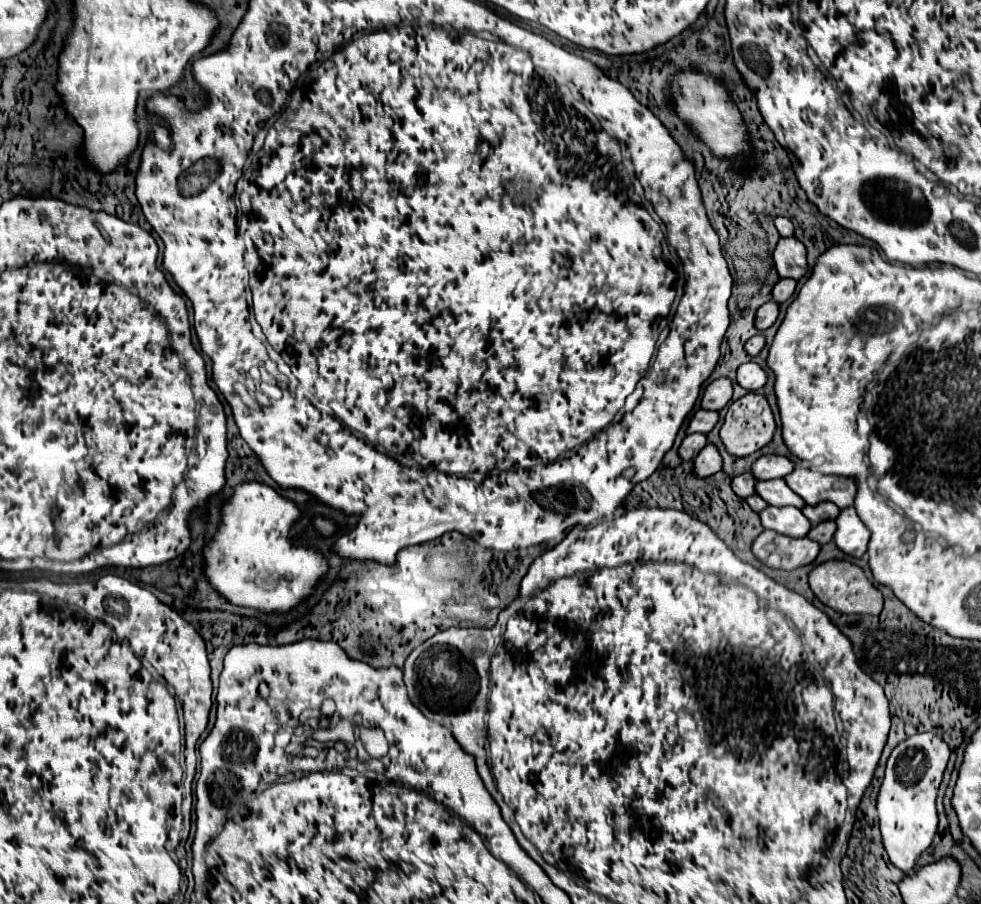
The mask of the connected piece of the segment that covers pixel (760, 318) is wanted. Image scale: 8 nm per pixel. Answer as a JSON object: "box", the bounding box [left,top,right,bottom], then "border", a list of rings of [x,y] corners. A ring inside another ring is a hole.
{"box":[756,300,780,330],"border":[[[774,300],[766,302],[766,304],[760,306],[758,312],[756,312],[756,328],[758,328],[758,330],[770,328],[770,326],[778,320],[778,314],[780,314],[780,304],[774,302]]]}

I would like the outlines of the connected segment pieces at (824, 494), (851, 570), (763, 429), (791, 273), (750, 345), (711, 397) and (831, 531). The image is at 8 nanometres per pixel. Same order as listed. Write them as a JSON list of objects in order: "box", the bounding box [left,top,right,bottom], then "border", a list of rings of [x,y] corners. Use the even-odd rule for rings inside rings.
[{"box":[786,468,856,508],"border":[[[794,468],[792,474],[788,474],[786,484],[804,498],[806,504],[820,504],[824,500],[834,502],[838,508],[848,508],[854,504],[854,496],[856,496],[856,482],[852,478],[844,478],[844,476],[824,476],[818,472],[812,472],[808,468]]]},{"box":[810,560,884,616],"border":[[[830,560],[820,566],[816,566],[810,574],[810,588],[816,594],[816,598],[830,606],[836,612],[842,614],[870,614],[878,616],[884,610],[884,596],[882,592],[866,578],[864,570],[852,562],[846,560]]]},{"box":[720,392,776,456],"border":[[[748,392],[730,404],[720,438],[730,454],[750,456],[772,440],[774,430],[776,422],[768,400],[758,392]]]},{"box":[772,238,806,280],"border":[[[780,238],[772,258],[780,278],[800,280],[806,274],[806,248],[798,238]]]},{"box":[746,334,766,356],"border":[[[758,334],[758,336],[754,336],[754,338],[750,338],[750,340],[746,342],[746,352],[748,352],[750,356],[756,356],[764,346],[766,346],[766,338],[764,338],[762,334]]]},{"box":[702,378,732,410],"border":[[[718,378],[706,386],[706,392],[702,396],[702,408],[706,410],[722,410],[732,400],[732,380],[730,378]]]},{"box":[808,520,836,544],"border":[[[828,520],[828,522],[816,524],[816,526],[810,530],[808,538],[816,540],[816,542],[820,542],[820,544],[828,544],[828,542],[834,540],[834,534],[836,534],[836,522],[834,522],[834,520]]]}]

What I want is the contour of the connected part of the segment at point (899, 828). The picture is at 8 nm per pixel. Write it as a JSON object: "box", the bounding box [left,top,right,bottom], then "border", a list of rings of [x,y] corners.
{"box":[878,732,950,872],"border":[[[924,732],[900,742],[886,764],[884,782],[878,794],[878,816],[884,848],[890,860],[904,872],[912,872],[916,860],[930,848],[938,832],[936,798],[950,760],[950,746],[936,734]]]}

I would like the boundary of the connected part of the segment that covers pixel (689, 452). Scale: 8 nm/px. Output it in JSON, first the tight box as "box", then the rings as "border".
{"box":[680,432,708,460],"border":[[[700,432],[688,434],[688,436],[684,438],[682,446],[680,446],[680,458],[682,458],[682,460],[692,460],[692,458],[696,458],[698,452],[700,452],[706,444],[708,444],[706,434],[700,434]]]}

